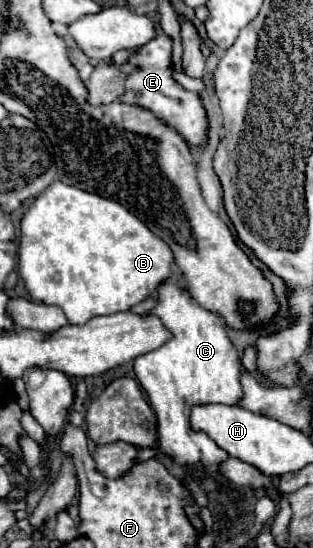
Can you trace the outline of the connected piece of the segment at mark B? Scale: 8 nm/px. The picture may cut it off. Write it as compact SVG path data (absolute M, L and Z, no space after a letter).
M61 181L51 183L23 215L17 256L18 274L25 281L25 289L31 297L35 301L61 307L71 325L87 323L95 315L127 311L145 301L163 281L169 279L173 265L173 251L169 251L169 245L153 235L149 227L145 227L145 223L123 205L77 187L69 187Z

